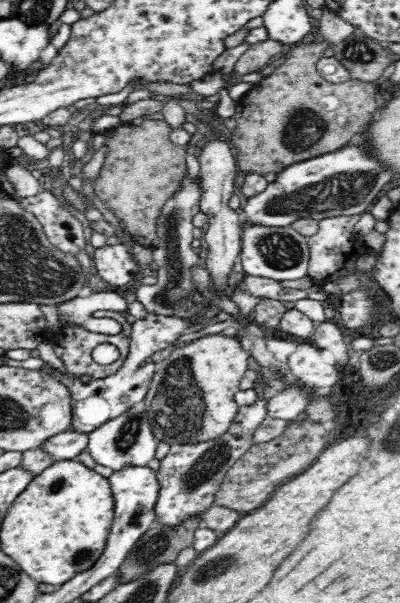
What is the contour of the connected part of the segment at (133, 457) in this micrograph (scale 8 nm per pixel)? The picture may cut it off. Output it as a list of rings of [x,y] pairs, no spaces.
[[[144,402],[136,403],[123,415],[109,420],[95,431],[88,434],[88,447],[91,457],[103,467],[111,467],[119,471],[124,467],[145,467],[152,459],[158,447],[158,440],[154,436],[153,428],[149,423]]]

